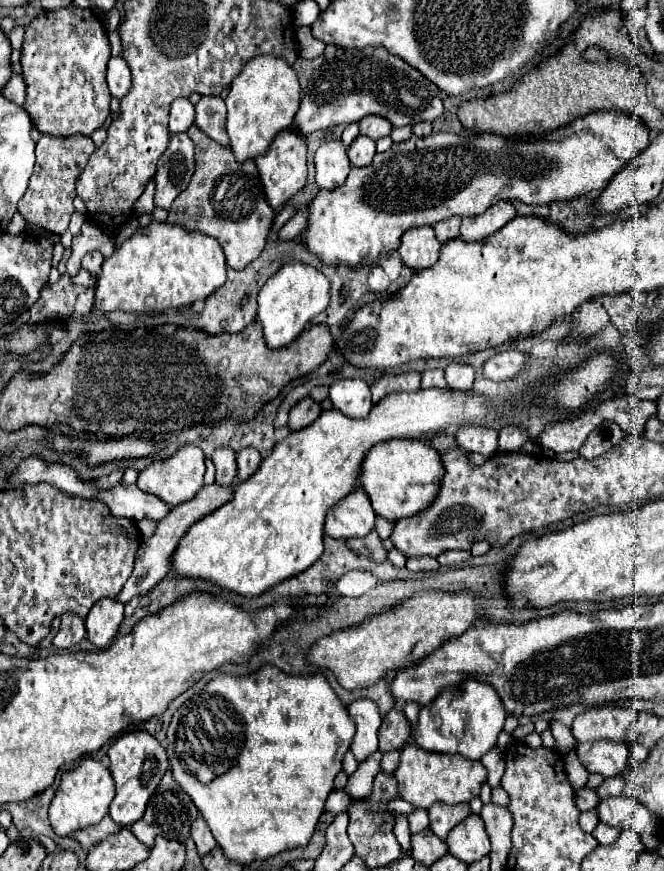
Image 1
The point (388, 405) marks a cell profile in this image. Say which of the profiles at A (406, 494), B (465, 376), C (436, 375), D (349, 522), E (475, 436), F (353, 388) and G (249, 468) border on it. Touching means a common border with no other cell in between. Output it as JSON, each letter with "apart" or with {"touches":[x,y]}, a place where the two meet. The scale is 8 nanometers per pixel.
{"A":{"touches":[384,442]},"B":{"touches":[459,390]},"C":{"touches":[434,387]},"D":{"touches":[336,506]},"E":{"touches":[475,426]},"F":{"touches":[350,416]},"G":{"touches":[253,473]}}

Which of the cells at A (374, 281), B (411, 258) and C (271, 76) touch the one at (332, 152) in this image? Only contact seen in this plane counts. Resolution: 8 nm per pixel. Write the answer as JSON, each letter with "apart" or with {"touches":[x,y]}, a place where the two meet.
{"A":"apart","B":"apart","C":"apart"}

